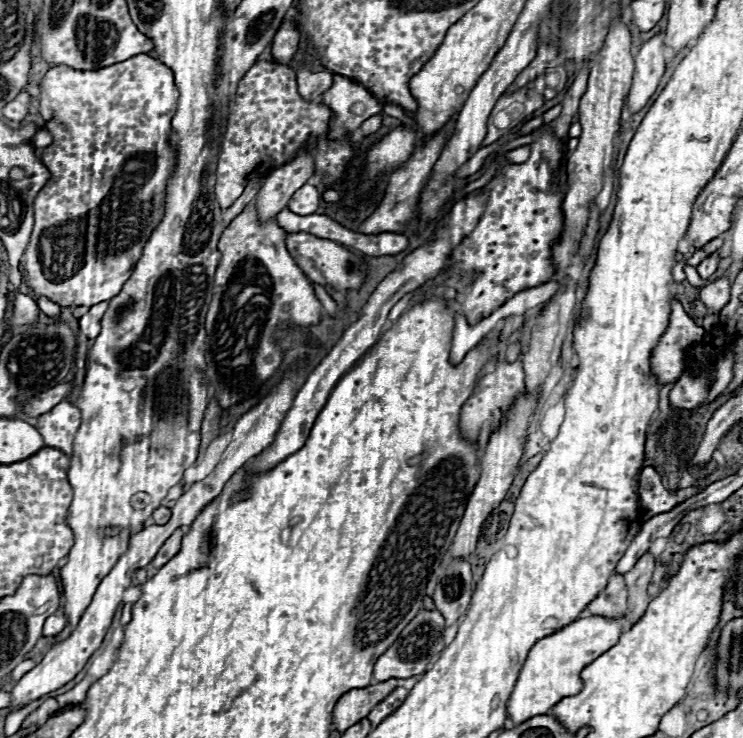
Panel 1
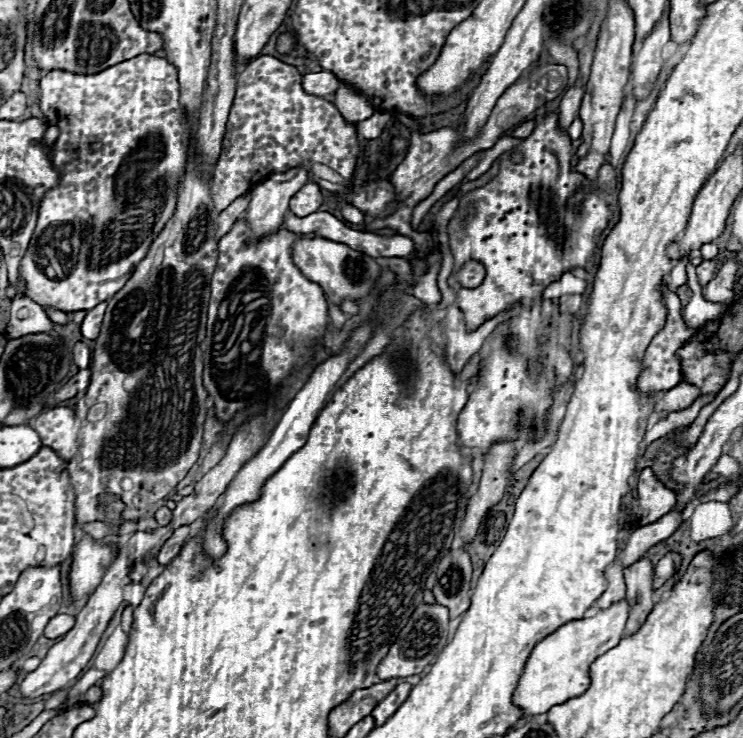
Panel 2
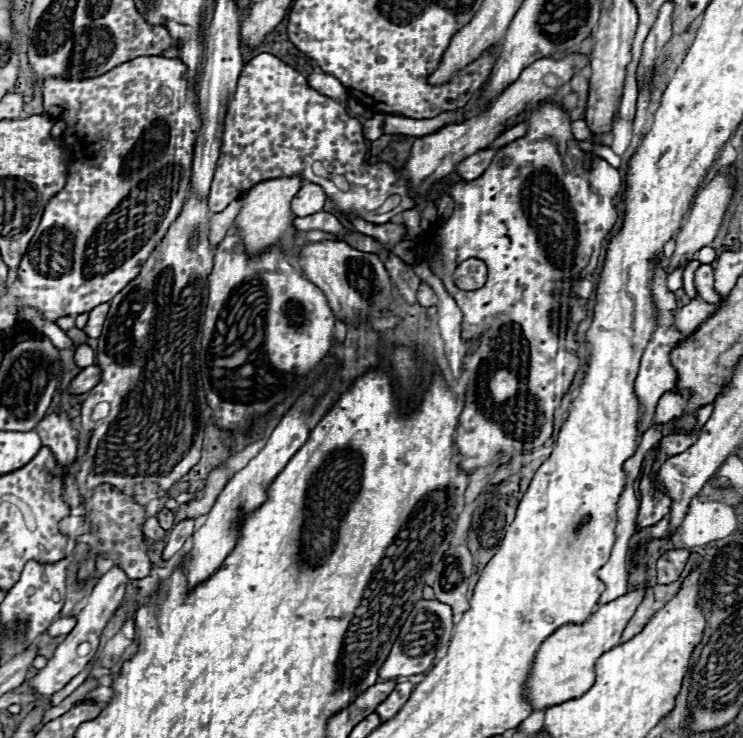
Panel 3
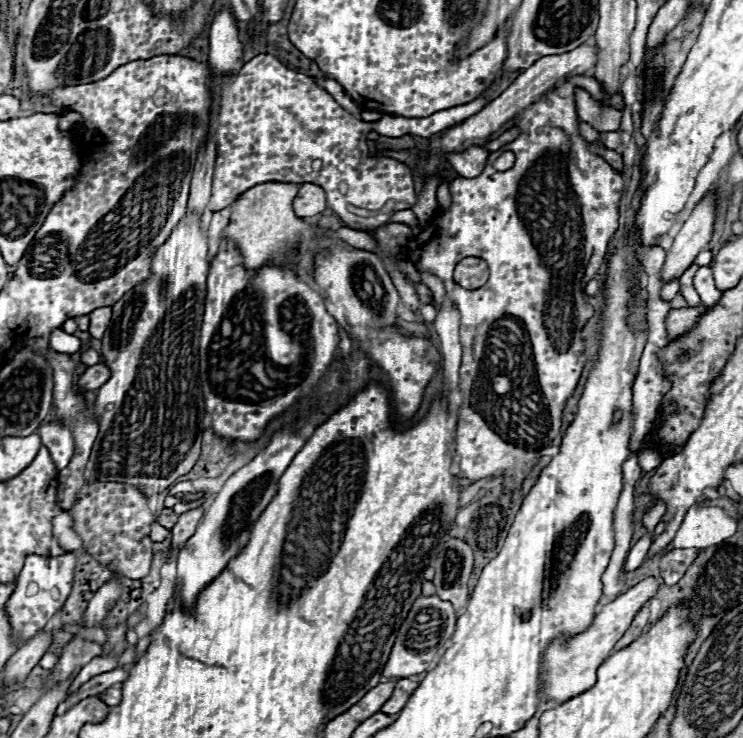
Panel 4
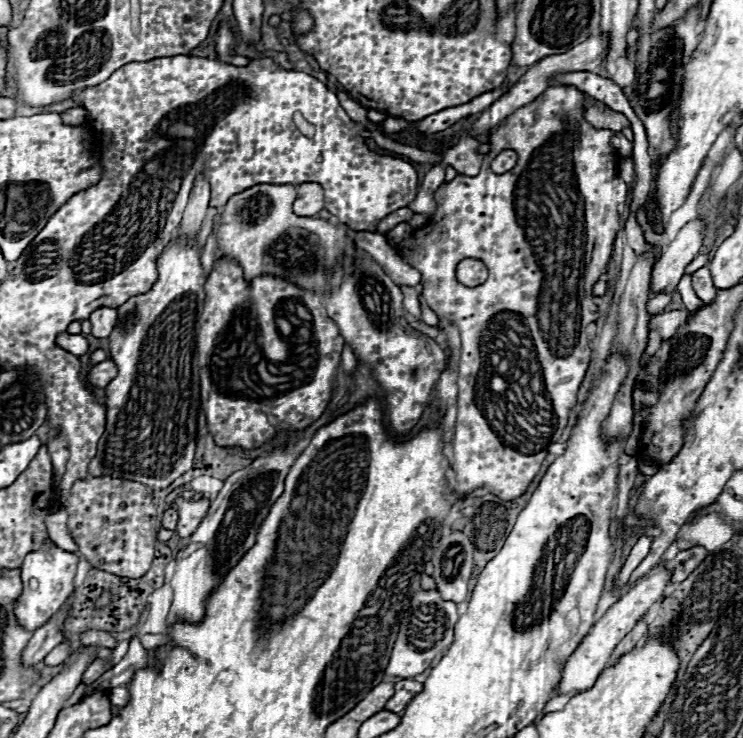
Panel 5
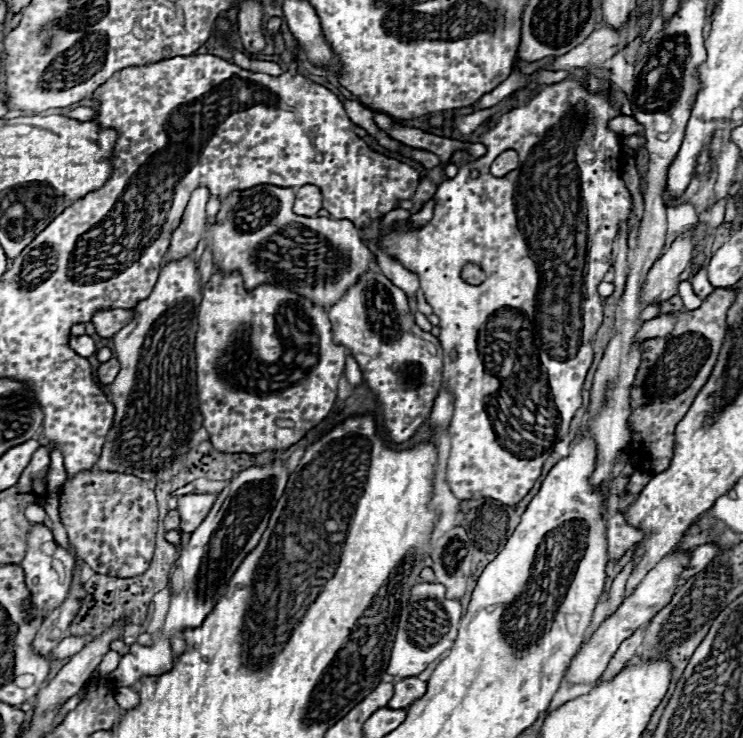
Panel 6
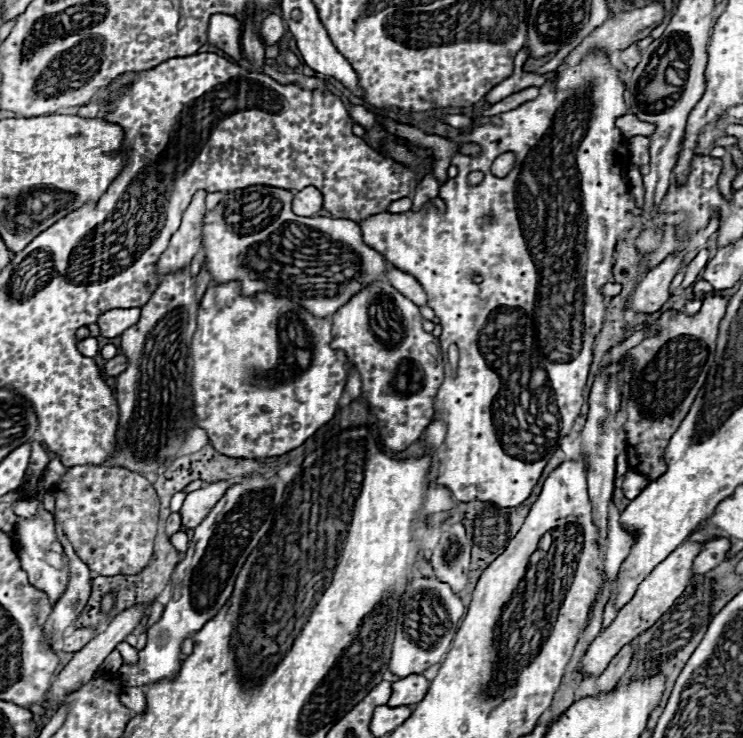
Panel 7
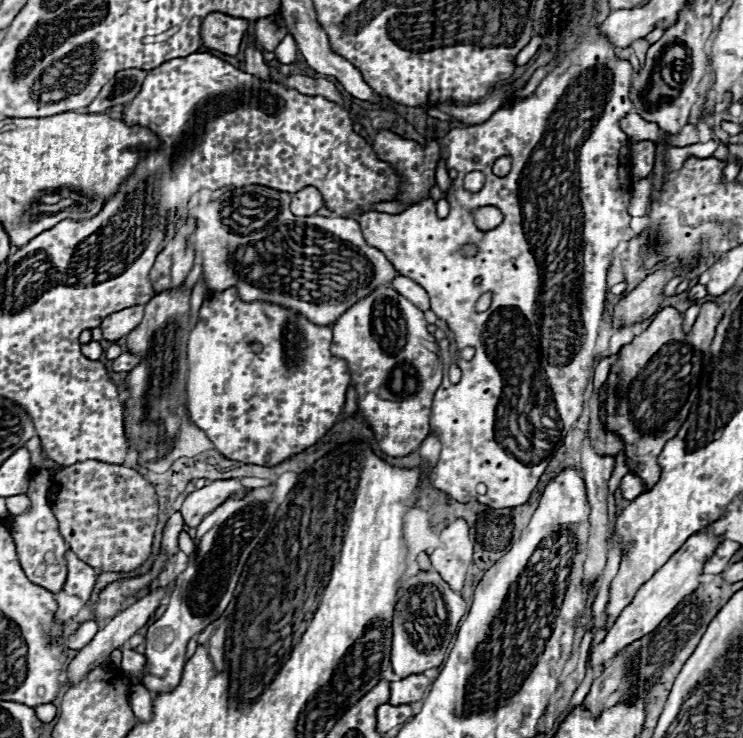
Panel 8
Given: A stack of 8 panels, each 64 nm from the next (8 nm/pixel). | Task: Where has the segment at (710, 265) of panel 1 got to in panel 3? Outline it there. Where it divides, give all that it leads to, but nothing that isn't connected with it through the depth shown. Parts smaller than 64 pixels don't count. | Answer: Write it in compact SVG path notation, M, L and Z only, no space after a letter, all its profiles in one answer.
M702 264L698 270L696 270L696 290L700 294L700 298L708 304L718 304L722 298L720 294L714 290L714 268L710 264Z

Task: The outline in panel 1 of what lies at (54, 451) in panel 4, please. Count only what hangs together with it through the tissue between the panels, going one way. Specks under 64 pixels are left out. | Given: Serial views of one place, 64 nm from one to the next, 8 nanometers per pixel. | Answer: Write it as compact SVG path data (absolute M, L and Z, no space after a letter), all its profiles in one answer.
M62 400L50 412L34 418L34 426L42 434L46 446L70 456L72 440L80 428L80 410L70 402Z

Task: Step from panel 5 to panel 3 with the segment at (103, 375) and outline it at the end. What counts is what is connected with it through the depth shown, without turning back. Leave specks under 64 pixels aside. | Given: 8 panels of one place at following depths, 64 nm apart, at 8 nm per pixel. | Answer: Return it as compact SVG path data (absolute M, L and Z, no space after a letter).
M94 364L94 366L88 366L88 368L84 368L84 370L72 380L68 392L70 392L70 394L90 392L90 390L100 382L100 378L102 378L102 370L100 370L96 364Z

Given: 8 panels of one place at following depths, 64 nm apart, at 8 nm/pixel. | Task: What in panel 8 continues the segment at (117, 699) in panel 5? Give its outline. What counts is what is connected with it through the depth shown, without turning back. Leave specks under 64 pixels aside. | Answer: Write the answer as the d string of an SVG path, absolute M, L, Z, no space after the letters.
M142 684L132 686L130 704L132 704L132 710L140 722L152 718L152 694Z

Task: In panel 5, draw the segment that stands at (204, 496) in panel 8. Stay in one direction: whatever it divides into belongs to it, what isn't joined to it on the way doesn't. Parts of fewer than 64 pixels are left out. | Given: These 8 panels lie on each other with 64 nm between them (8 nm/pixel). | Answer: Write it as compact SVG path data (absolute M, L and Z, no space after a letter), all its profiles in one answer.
M176 498L176 506L178 506L178 512L180 512L180 520L178 520L178 526L176 526L178 536L186 538L198 528L200 520L204 518L204 512L208 512L208 504L210 504L208 498L200 498L200 500Z

